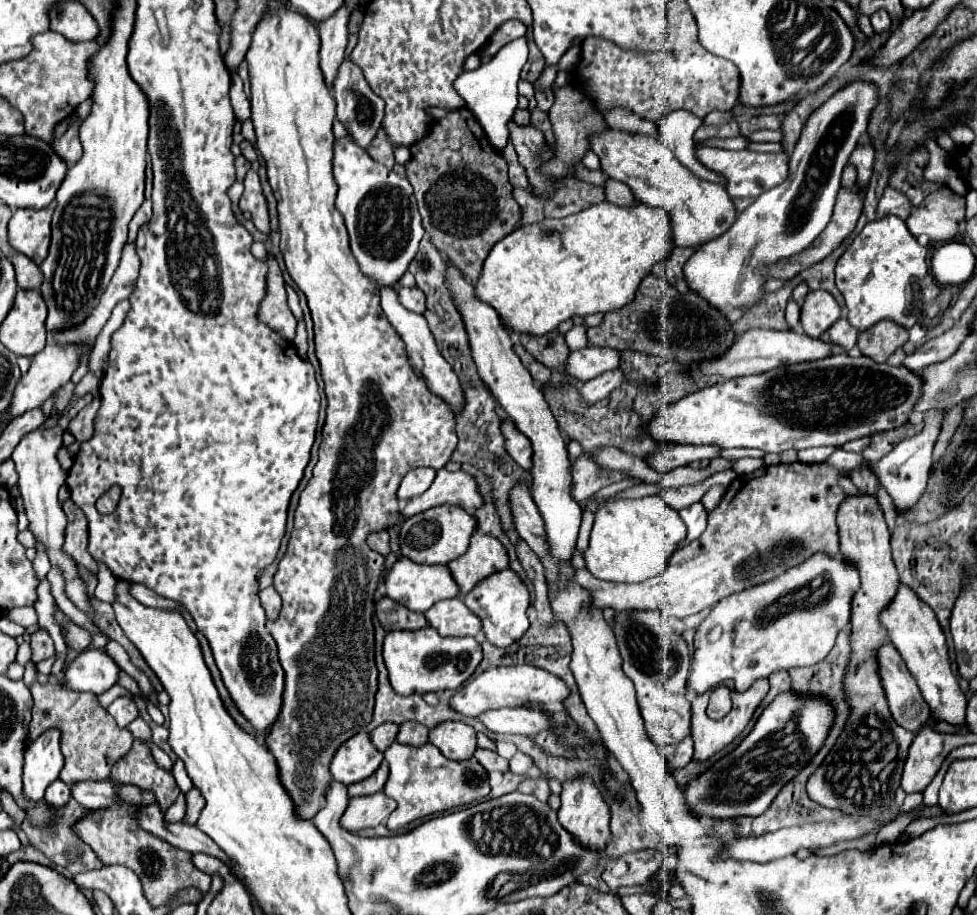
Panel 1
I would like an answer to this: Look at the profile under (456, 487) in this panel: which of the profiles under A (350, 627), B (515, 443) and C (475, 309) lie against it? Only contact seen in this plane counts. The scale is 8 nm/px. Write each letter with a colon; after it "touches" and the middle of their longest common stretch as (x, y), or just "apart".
A: touches (401, 512)
B: apart
C: apart

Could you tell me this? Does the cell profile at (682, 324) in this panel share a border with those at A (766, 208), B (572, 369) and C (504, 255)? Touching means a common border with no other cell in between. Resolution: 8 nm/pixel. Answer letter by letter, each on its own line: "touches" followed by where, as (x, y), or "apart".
A: touches (707, 302)
B: touches (604, 347)
C: touches (633, 297)

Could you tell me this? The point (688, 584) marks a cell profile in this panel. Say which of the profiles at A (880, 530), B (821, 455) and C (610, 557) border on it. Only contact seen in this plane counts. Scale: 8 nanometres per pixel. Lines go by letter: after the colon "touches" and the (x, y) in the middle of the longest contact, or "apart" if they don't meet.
A: touches (838, 526)
B: touches (812, 461)
C: touches (630, 582)

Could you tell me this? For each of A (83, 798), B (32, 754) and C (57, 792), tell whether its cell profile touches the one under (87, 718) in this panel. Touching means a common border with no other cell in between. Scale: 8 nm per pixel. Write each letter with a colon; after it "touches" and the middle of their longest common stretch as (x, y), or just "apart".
A: touches (88, 779)
B: touches (59, 745)
C: touches (63, 781)

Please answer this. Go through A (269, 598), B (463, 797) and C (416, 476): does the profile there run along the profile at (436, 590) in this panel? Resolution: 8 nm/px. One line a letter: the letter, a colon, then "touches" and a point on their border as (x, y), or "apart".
A: apart
B: apart
C: apart

